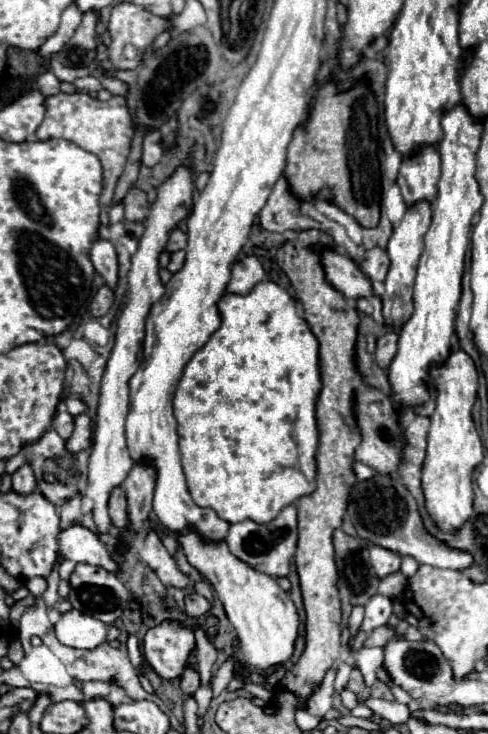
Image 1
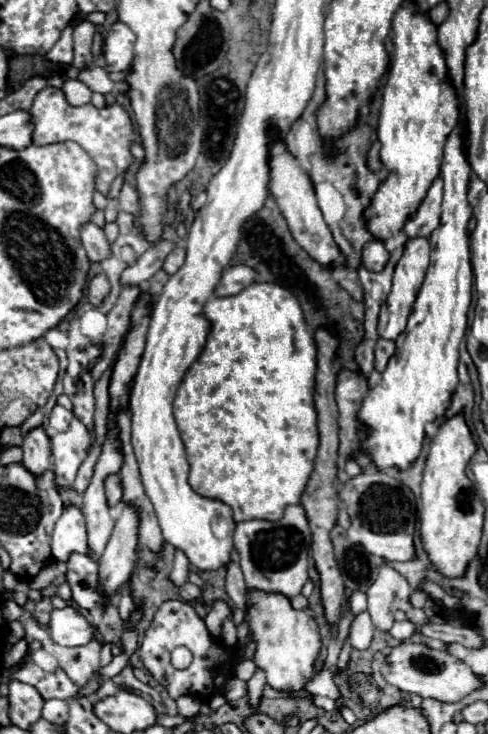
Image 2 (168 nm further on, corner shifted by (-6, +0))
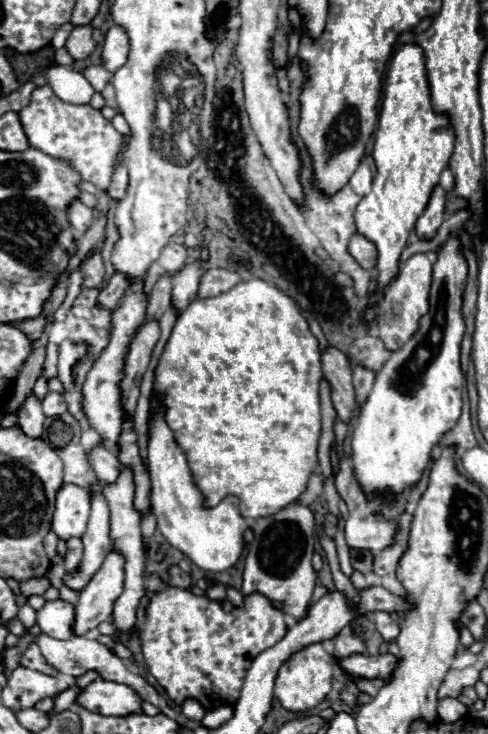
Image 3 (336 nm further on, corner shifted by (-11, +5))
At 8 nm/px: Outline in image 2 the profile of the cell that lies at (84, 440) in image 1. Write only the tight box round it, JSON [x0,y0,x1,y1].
[51,420,91,486]

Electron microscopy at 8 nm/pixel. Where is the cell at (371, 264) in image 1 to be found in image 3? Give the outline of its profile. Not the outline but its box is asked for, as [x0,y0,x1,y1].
[348,233,376,269]

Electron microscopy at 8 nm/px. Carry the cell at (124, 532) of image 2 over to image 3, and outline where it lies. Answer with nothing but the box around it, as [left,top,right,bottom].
[72,553,124,635]

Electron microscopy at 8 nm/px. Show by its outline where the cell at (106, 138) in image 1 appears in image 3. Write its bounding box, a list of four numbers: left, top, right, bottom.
[18,85,124,189]

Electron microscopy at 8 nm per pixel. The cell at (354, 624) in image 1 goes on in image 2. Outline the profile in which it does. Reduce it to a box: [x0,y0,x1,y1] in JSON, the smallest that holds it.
[349,592,367,616]

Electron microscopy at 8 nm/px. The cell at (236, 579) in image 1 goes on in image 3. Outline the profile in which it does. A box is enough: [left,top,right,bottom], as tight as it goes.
[274,643,334,711]

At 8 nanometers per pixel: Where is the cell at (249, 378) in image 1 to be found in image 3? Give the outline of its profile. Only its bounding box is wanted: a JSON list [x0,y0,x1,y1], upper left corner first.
[150,279,322,519]

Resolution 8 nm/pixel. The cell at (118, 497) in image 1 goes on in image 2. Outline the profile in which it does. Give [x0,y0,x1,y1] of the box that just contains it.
[105,476,123,506]

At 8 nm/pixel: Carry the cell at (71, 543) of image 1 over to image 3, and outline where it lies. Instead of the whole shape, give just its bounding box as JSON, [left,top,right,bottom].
[52,483,90,539]

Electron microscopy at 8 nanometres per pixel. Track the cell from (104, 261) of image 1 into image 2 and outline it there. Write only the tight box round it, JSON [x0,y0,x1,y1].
[81,222,111,262]

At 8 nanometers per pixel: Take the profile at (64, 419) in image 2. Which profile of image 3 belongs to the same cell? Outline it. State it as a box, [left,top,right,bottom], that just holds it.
[42,391,68,417]

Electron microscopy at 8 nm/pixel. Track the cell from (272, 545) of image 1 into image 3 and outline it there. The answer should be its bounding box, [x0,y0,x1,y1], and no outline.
[242,503,316,619]

